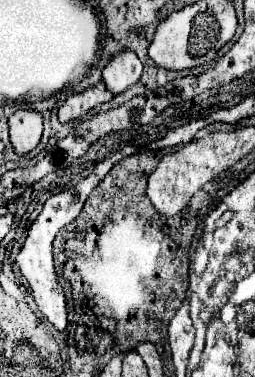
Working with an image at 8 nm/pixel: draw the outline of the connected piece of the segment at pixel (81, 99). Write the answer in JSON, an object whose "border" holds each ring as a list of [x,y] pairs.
{"border":[[[98,83],[92,89],[86,89],[82,93],[76,93],[66,99],[66,103],[58,109],[58,121],[60,123],[70,123],[74,119],[80,119],[86,115],[90,109],[110,101],[114,95],[104,87],[104,83]]]}

